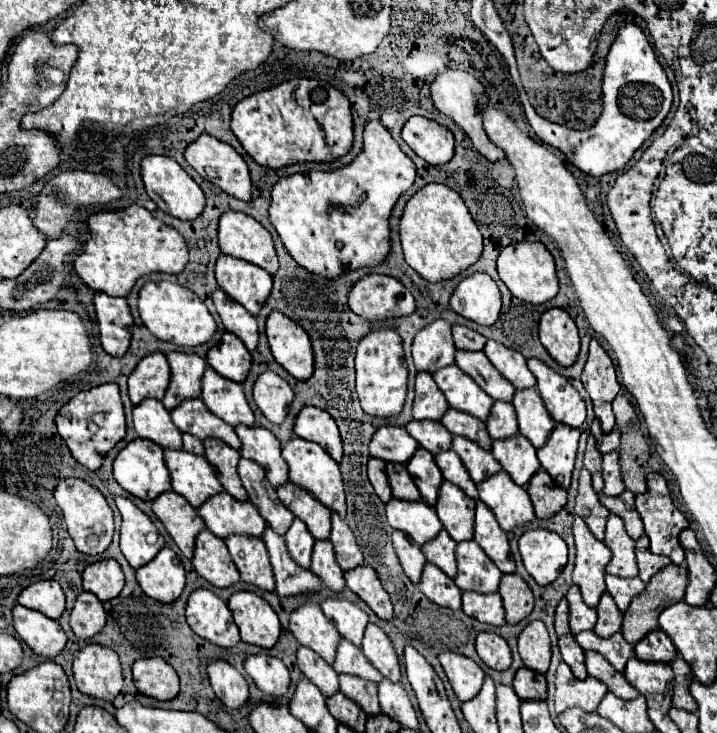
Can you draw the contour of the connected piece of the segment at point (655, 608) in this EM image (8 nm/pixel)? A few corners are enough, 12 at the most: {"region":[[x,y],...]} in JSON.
{"region":[[670,563],[624,613],[622,635],[636,645],[658,615],[684,599],[688,571]]}

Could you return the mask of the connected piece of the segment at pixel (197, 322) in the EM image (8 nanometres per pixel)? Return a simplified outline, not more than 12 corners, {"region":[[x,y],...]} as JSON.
{"region":[[146,283],[144,325],[162,341],[196,347],[214,317],[178,283]]}

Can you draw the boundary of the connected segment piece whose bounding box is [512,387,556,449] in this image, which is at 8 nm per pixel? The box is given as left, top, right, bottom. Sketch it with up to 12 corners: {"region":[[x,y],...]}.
{"region":[[534,387],[516,391],[520,435],[536,449],[556,427]]}

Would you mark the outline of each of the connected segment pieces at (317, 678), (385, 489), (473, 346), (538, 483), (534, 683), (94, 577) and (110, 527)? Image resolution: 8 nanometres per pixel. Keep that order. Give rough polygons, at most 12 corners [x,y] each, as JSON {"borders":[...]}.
{"borders":[[[298,647],[298,667],[324,697],[338,691],[336,671]],[[382,459],[368,461],[368,477],[382,499],[388,503],[392,491]],[[454,325],[456,349],[482,351],[486,337],[462,325]],[[544,469],[528,483],[538,519],[548,519],[566,505],[566,489]],[[518,669],[514,691],[522,701],[544,701],[546,679]],[[114,559],[84,569],[84,591],[102,603],[120,595],[124,573]],[[62,479],[54,497],[84,555],[112,543],[114,515],[86,481]]]}

